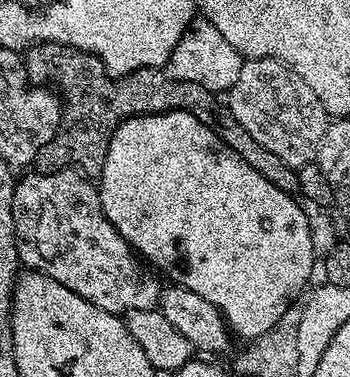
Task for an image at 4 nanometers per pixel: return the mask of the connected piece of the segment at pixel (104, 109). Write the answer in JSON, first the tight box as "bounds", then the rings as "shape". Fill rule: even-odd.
{"bounds":[22,43,299,196],"shape":[[[37,43],[27,48],[22,58],[29,79],[47,81],[62,96],[58,129],[52,140],[42,145],[36,154],[34,167],[41,175],[75,169],[89,177],[99,176],[110,149],[112,134],[122,121],[135,115],[157,115],[168,111],[198,117],[205,131],[211,131],[221,143],[234,149],[234,153],[238,153],[246,165],[258,169],[258,173],[262,173],[270,185],[278,185],[278,189],[290,196],[299,192],[297,168],[286,165],[282,157],[274,157],[270,149],[262,149],[262,145],[258,145],[258,141],[246,133],[244,126],[238,125],[227,102],[215,91],[194,85],[194,81],[170,79],[159,67],[143,67],[115,79],[108,74],[99,57],[79,51],[76,47],[66,47],[63,43]]]}

